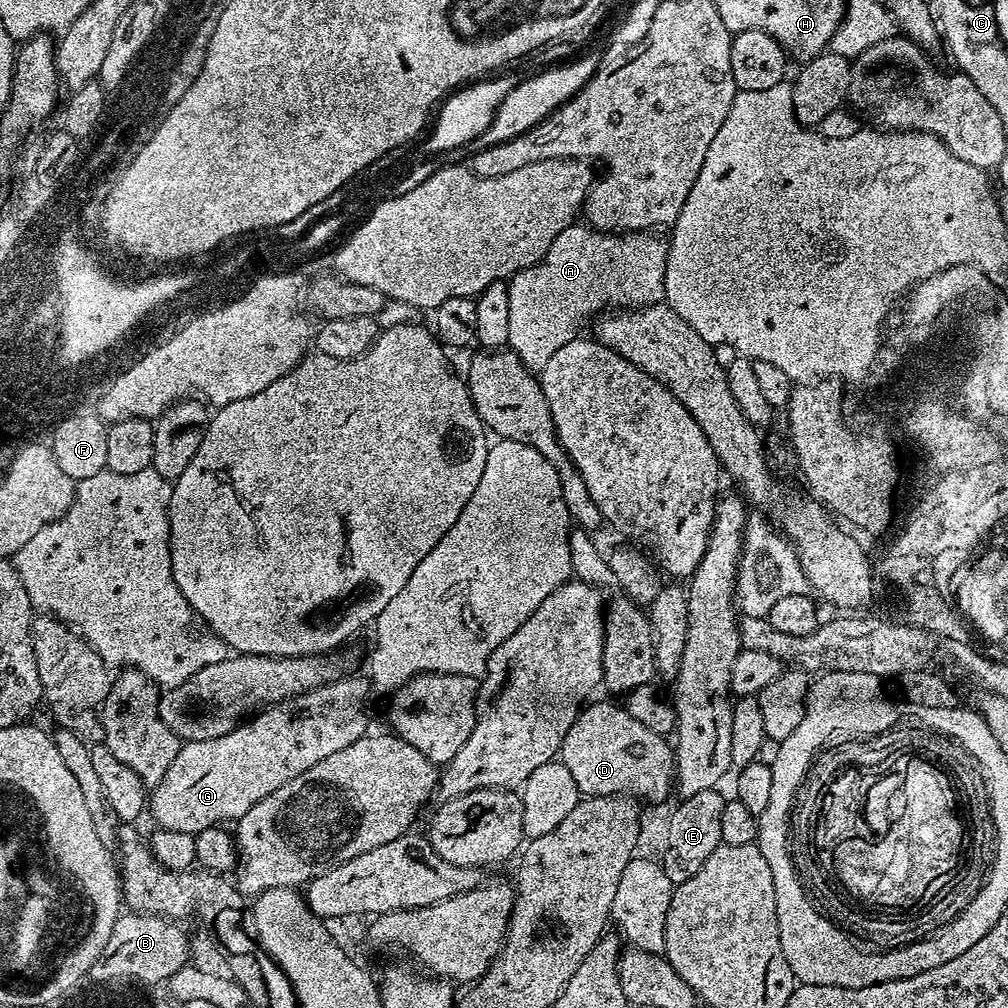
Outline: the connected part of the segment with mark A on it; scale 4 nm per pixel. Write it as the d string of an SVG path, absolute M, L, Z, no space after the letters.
M574 222L550 242L550 250L537 264L516 272L507 281L510 298L507 347L529 370L539 373L561 346L581 335L580 327L588 319L599 317L605 310L645 308L647 304L661 303L667 257L667 239L655 231L598 232Z

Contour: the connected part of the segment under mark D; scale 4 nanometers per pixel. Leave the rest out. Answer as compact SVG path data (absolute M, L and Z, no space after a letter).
M600 700L581 708L575 722L566 730L558 757L570 770L578 790L584 796L629 795L656 804L674 792L676 758L674 748L665 737L630 718L627 707Z

